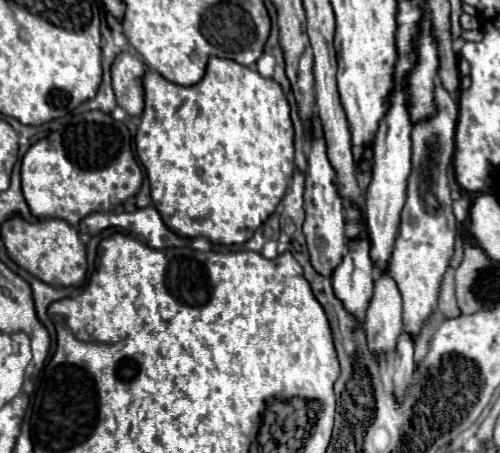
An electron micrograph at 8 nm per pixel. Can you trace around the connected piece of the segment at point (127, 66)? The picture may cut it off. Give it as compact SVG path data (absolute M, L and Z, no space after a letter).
M120 52L112 62L110 74L116 102L130 116L140 116L144 110L144 90L142 90L144 72L146 72L144 62L128 52Z

